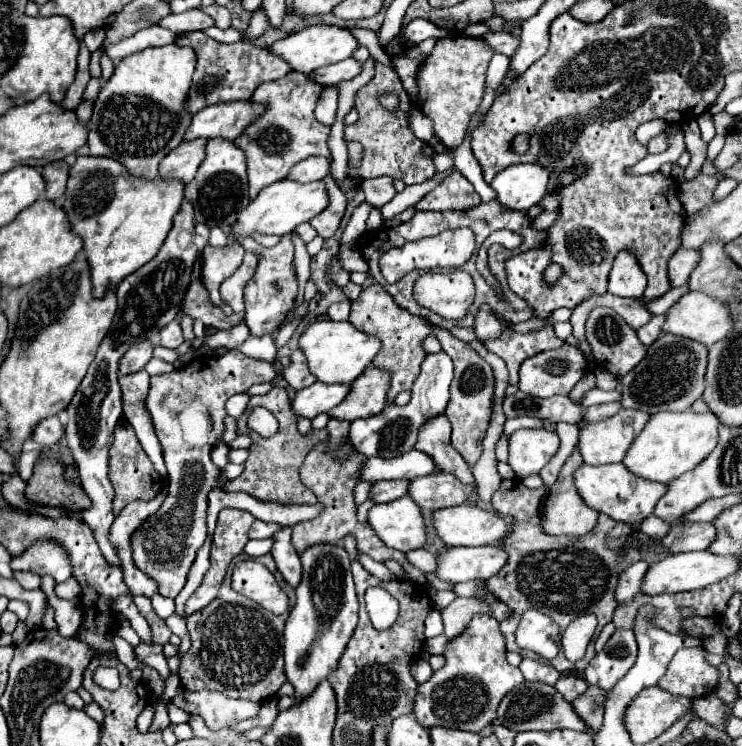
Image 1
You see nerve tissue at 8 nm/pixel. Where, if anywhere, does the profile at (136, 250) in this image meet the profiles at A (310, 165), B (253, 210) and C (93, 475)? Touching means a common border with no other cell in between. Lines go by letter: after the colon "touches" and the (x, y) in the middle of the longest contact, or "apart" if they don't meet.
A: apart
B: apart
C: touches (156, 253)

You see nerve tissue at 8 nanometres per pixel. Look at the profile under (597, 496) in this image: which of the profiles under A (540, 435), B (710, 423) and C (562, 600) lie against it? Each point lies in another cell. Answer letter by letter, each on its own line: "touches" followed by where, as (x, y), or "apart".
A: apart
B: touches (640, 476)
C: touches (618, 521)

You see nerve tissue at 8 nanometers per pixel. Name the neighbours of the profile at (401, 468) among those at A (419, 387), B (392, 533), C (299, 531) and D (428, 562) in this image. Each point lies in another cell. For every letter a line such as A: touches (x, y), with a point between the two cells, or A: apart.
A: touches (390, 457)
B: apart
C: touches (360, 469)
D: apart

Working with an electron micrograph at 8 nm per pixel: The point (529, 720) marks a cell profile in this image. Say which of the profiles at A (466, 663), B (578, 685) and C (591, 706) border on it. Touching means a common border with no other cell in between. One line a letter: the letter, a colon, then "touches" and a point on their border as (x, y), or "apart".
A: touches (503, 698)
B: touches (562, 695)
C: touches (580, 718)

